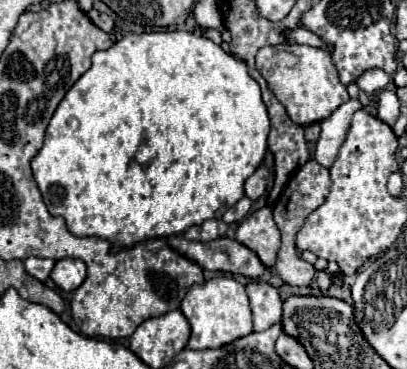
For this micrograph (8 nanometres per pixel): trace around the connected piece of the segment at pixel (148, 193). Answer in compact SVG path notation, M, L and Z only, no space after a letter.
M173 30L173 32L143 32L129 34L115 42L109 50L99 50L91 56L91 68L71 86L65 98L59 102L55 114L49 120L45 130L45 140L41 150L31 160L33 178L39 186L43 202L51 216L63 216L67 228L75 236L97 236L111 244L111 250L121 250L125 246L135 246L151 238L169 238L173 234L183 234L193 224L201 224L209 218L221 218L227 208L241 200L245 180L259 168L267 152L267 134L269 134L269 116L261 100L259 84L249 76L247 66L241 60L235 60L221 46L213 44L209 38Z

